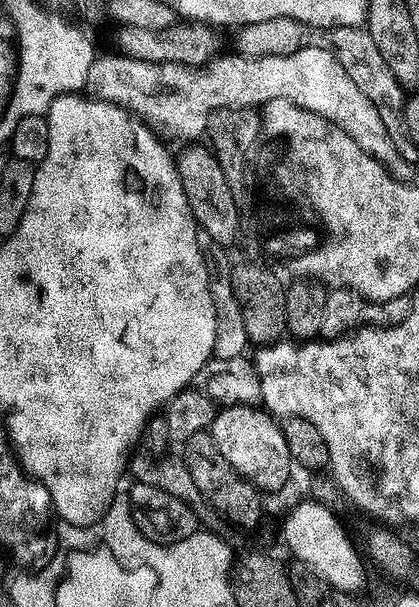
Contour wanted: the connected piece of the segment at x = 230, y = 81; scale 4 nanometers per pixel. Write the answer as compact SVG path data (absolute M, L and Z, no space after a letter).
M303 48L289 56L241 56L231 54L221 60L212 58L199 67L188 67L184 64L175 64L173 61L140 61L138 58L128 57L121 54L112 56L97 55L88 67L88 79L86 88L97 100L105 100L111 104L117 104L132 113L137 120L144 121L149 126L157 129L165 128L176 136L181 136L184 142L192 142L195 136L205 135L208 119L213 112L220 108L251 109L251 104L263 106L274 98L286 98L294 102L294 106L302 106L302 110L310 110L322 118L326 118L334 126L346 130L366 154L370 154L383 164L385 168L395 169L395 164L400 160L400 152L392 141L393 133L384 125L382 118L378 118L378 110L358 85L350 79L350 74L342 70L342 62L334 58L334 54L325 48Z

